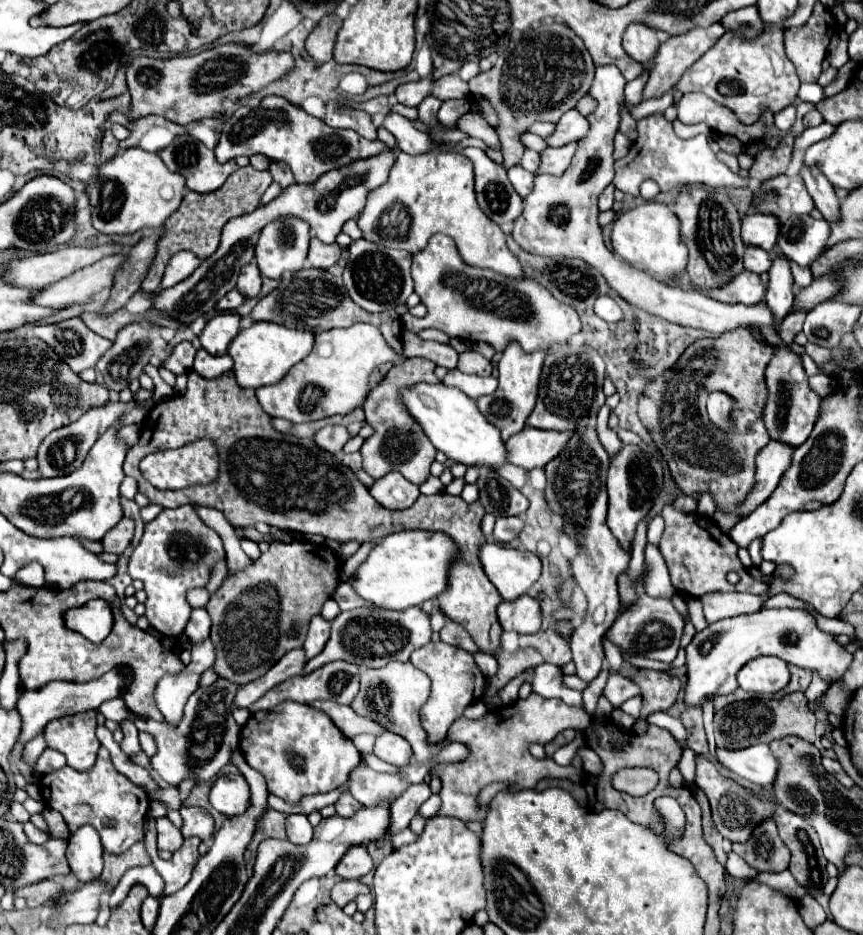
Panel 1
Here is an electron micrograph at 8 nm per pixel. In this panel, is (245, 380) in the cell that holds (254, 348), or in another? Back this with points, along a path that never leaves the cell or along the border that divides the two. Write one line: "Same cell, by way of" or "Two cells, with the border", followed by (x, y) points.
Same cell, by way of (257, 369)

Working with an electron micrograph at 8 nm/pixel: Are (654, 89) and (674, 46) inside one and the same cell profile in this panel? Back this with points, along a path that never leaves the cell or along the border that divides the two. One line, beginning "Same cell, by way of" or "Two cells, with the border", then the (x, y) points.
Same cell, by way of (660, 68)

